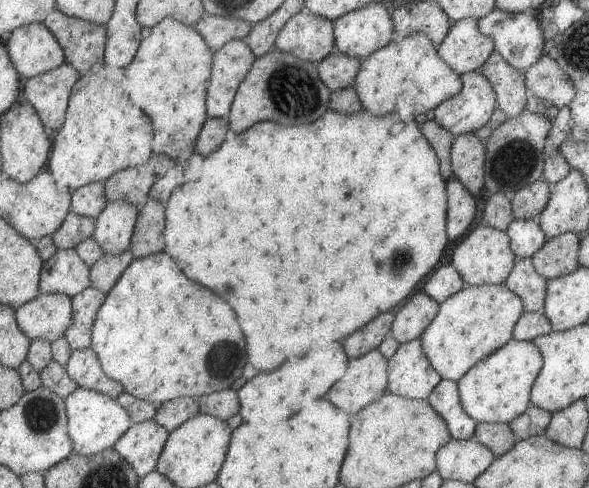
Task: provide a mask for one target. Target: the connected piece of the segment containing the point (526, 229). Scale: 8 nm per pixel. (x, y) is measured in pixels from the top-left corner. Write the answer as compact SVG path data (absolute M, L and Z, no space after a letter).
M513 219L505 231L510 249L519 259L532 257L547 239L535 219Z

